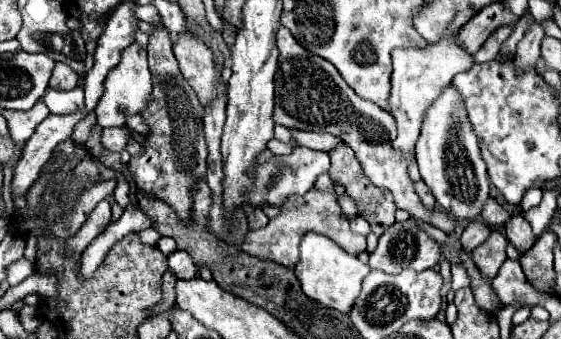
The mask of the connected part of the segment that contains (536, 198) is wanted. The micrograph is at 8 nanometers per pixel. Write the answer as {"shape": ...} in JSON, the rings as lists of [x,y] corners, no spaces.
{"shape":[[[530,188],[530,190],[524,194],[524,198],[522,198],[522,202],[520,204],[521,210],[528,211],[530,208],[537,206],[538,202],[541,202],[542,196],[542,189]]]}

